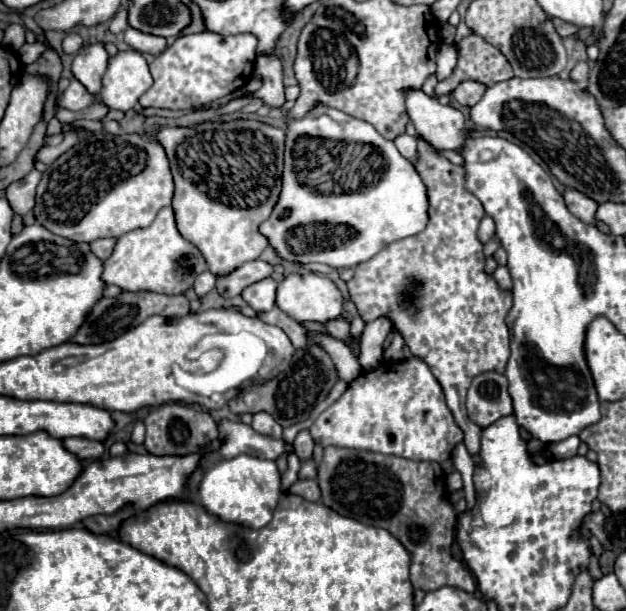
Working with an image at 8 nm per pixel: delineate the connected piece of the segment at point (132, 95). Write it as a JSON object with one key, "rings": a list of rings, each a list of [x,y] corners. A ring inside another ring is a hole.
{"rings":[[[123,51],[109,59],[109,67],[103,75],[103,87],[99,99],[109,109],[129,111],[137,105],[139,97],[153,85],[145,57],[135,51]]]}

